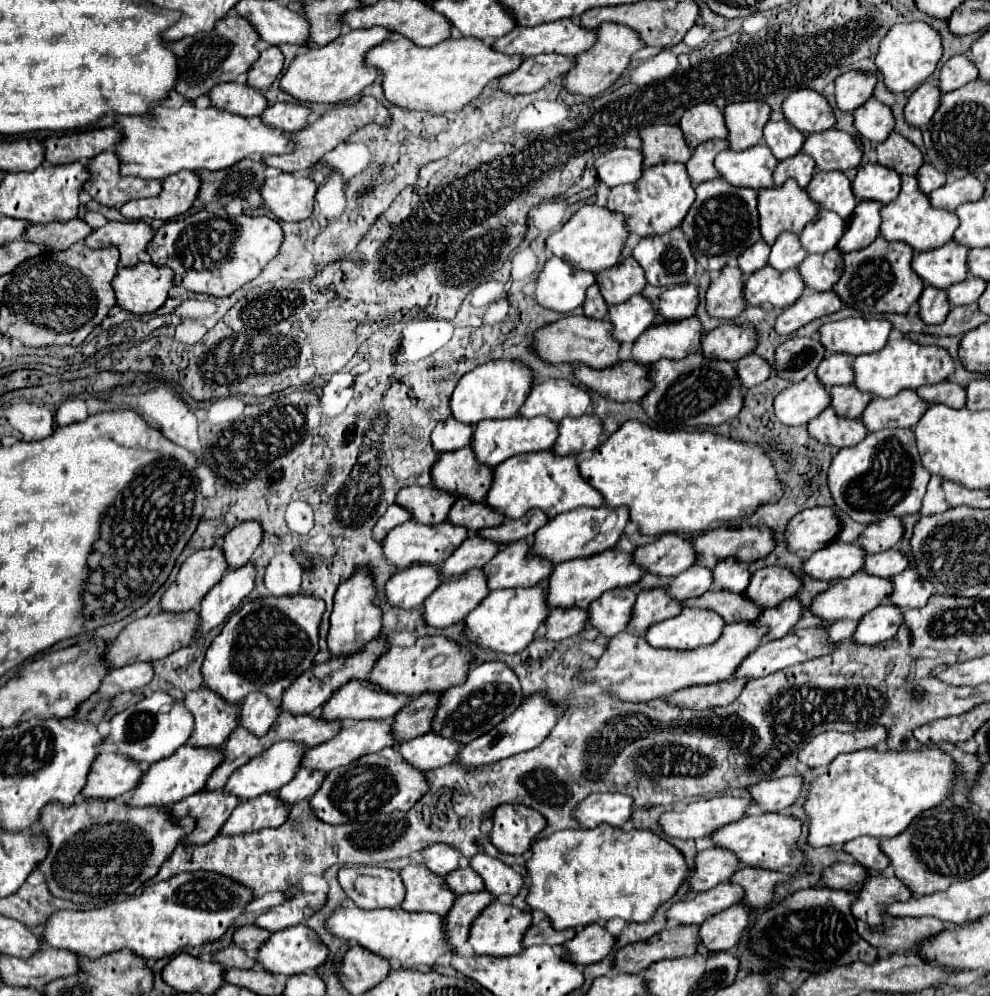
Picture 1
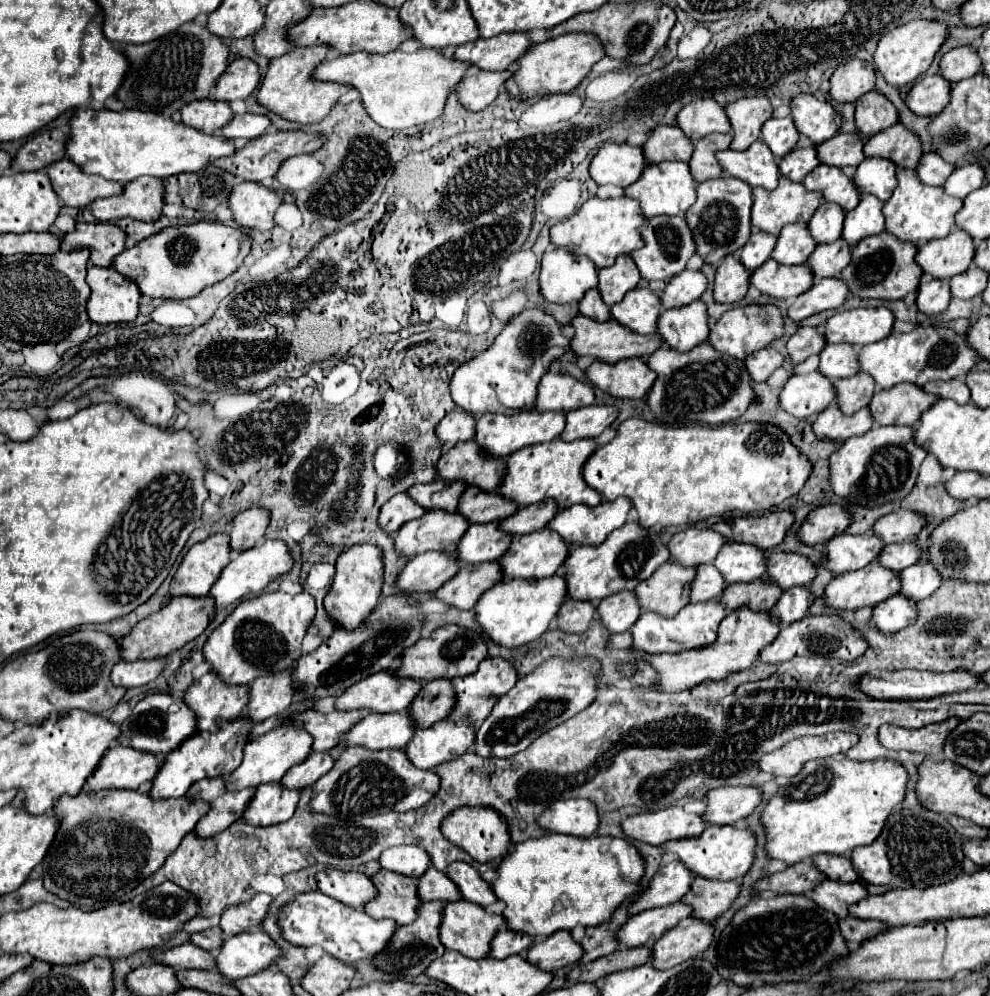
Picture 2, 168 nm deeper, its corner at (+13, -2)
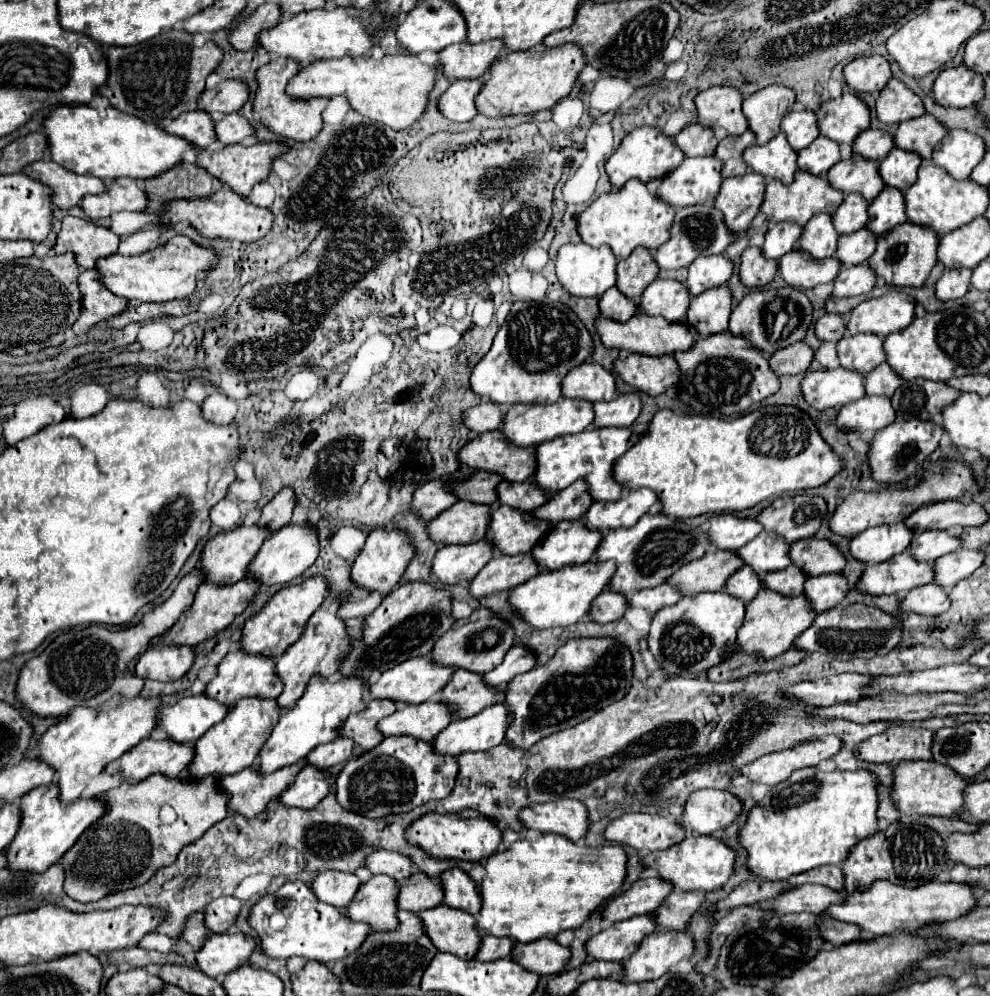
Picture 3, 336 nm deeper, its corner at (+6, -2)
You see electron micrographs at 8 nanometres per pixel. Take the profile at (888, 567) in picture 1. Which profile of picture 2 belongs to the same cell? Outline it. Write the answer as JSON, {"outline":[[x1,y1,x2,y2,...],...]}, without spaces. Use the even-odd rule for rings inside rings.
{"outline":[[901,541,901,543,893,543,887,545,881,551,881,565,891,569,891,571,903,571,905,567,917,563,921,559,923,551,919,549,919,545,915,541]]}

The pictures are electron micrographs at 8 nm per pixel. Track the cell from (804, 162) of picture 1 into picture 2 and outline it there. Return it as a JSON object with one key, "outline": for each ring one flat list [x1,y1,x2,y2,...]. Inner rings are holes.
{"outline":[[797,147,791,153,787,153,781,161,779,161,779,171,783,177,791,179,791,181,803,181,807,173,811,173,815,167,819,165,817,159,817,147]]}

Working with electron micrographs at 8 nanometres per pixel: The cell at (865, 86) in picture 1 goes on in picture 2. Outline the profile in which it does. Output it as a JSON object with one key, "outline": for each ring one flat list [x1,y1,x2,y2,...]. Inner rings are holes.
{"outline":[[861,59,837,67,831,75,831,97,839,103,855,103,861,95,875,87,875,67]]}

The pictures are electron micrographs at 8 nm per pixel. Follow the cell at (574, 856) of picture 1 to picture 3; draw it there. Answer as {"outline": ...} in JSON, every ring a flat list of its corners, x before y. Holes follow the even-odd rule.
{"outline":[[544,833,536,841,516,841,510,849,488,857,484,867,486,877,480,883,482,911,476,923,478,929,496,937,510,937,520,943,530,943,532,939,542,939,548,935,558,935,566,929,580,927,600,905,604,905,612,895,616,895,622,889,628,873,628,855,622,845,580,847,564,835]]}

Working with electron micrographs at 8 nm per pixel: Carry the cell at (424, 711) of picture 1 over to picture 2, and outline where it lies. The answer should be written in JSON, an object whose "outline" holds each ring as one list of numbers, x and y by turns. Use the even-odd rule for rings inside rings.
{"outline":[[437,679,425,683,411,703,411,713,415,715,417,727,425,729,449,717,449,711,453,711,453,699,455,695,449,679]]}

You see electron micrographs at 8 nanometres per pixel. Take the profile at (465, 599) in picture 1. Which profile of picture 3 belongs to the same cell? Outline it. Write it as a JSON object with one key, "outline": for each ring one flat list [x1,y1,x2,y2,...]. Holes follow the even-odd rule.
{"outline":[[528,553,524,555,496,555,470,581,470,595,480,599,498,591,508,591,538,573,536,563]]}

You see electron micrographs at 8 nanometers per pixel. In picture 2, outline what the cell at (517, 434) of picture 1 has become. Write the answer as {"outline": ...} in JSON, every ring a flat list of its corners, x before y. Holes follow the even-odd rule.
{"outline":[[521,411,513,415,501,413,485,413,477,419,477,435,475,441,493,457,509,457,513,451,519,451,527,445,553,441,565,429,565,413,563,411]]}

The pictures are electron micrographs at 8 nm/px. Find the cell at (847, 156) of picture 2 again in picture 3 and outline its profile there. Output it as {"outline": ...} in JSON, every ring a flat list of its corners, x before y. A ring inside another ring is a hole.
{"outline":[[866,129,862,131,852,143,852,155,860,155,868,161,882,161,888,151,894,147,892,135,880,129]]}

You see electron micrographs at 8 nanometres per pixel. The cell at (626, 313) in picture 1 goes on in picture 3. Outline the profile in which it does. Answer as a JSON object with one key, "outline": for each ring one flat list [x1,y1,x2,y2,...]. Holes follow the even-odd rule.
{"outline":[[656,279,638,299,638,311,650,317,662,315,670,323,678,323,686,315,690,295,684,283,670,279]]}

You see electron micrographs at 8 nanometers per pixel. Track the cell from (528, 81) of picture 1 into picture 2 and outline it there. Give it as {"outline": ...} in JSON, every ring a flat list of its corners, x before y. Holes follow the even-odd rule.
{"outline":[[469,71,455,87,457,101,467,111,483,111,499,93,511,71]]}

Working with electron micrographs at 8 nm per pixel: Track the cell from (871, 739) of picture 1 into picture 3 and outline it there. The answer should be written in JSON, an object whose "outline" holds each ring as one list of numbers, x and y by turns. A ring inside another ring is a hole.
{"outline":[[826,735,816,741,806,741,772,755,764,755,744,765,740,773,750,777,754,783,778,785,784,779,788,779,792,771,818,765,820,761,834,757,840,749,842,749,842,739,838,739,836,735]]}

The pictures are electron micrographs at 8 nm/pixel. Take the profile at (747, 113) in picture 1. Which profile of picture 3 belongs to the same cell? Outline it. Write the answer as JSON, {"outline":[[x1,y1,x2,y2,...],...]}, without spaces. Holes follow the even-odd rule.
{"outline":[[768,85,752,93,744,101,744,117,748,119,748,129,756,135,756,143,764,145,780,129,780,119,792,111,794,91,782,85]]}

